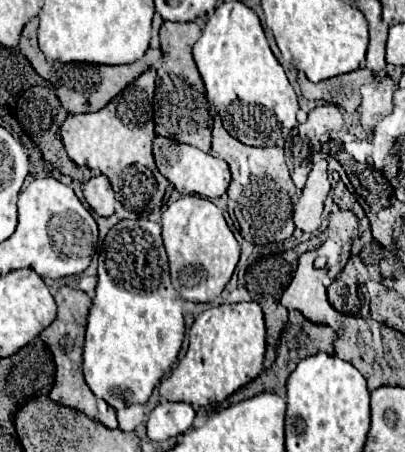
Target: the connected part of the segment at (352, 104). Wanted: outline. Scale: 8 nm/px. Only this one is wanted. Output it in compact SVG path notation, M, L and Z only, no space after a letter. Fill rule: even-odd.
M359 68L329 80L323 80L319 84L309 82L304 73L298 74L298 83L301 88L301 94L315 102L315 100L324 100L337 104L339 108L343 108L345 112L355 112L361 104L361 94L359 88L363 84L369 84L369 80L373 80L373 72L367 68Z

